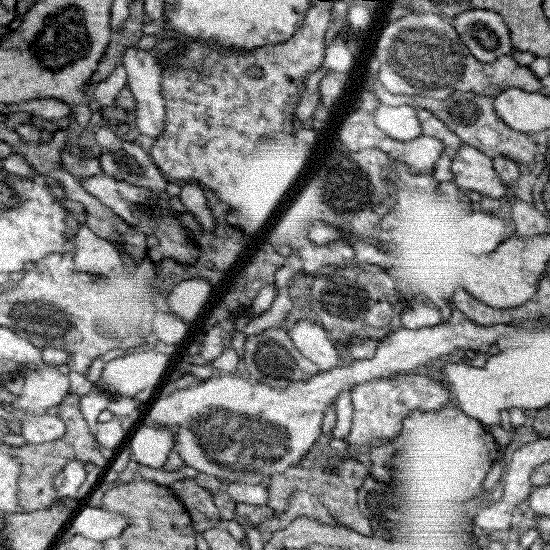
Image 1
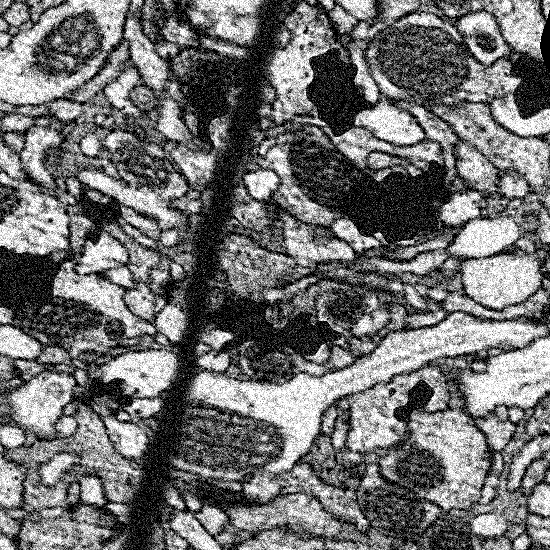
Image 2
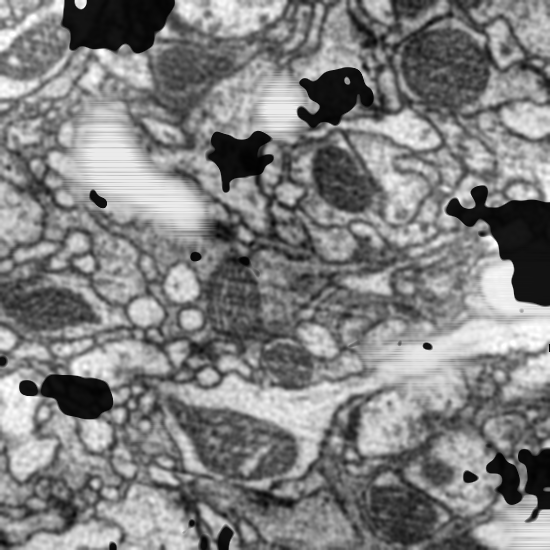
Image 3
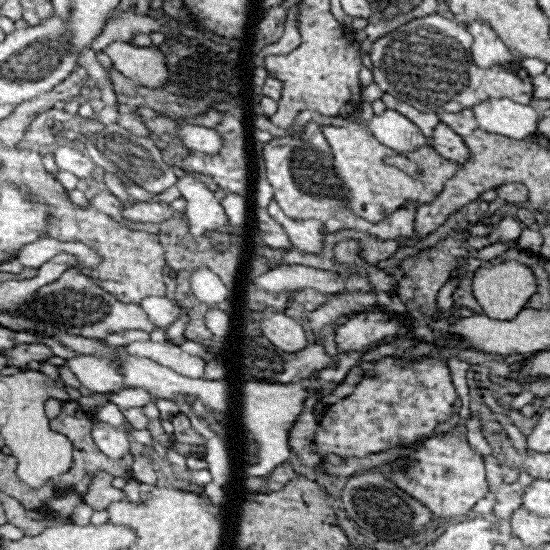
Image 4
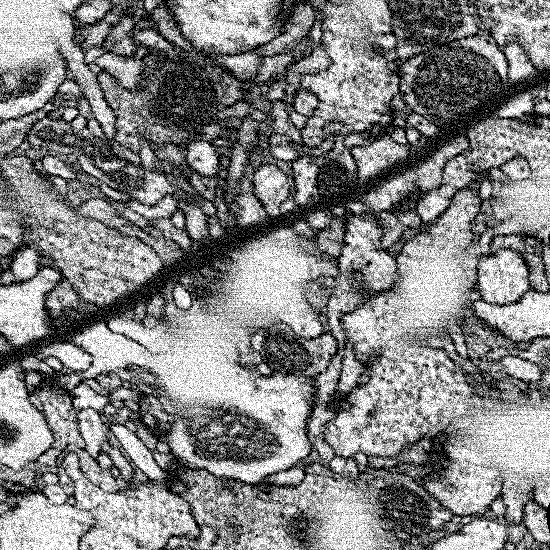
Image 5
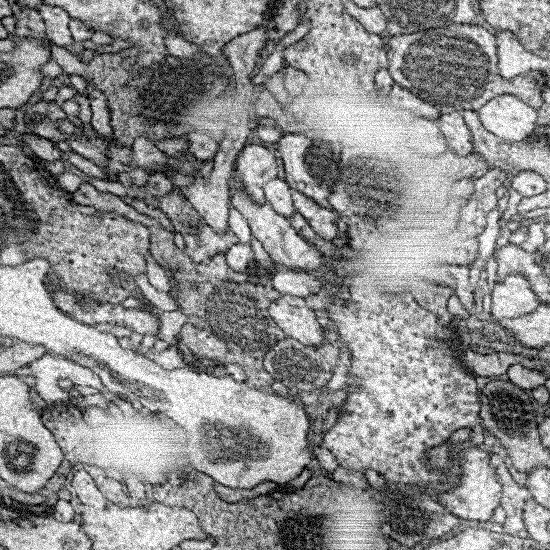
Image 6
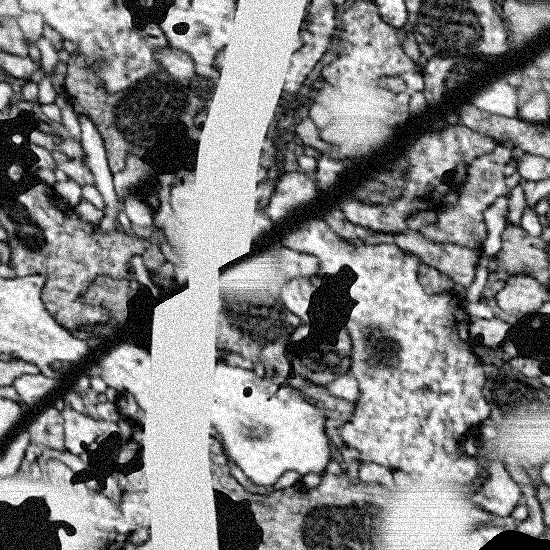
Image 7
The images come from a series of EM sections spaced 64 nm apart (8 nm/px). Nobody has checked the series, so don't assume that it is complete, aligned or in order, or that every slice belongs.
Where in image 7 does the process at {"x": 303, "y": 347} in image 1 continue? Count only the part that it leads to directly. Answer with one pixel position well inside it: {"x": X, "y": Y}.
{"x": 303, "y": 299}

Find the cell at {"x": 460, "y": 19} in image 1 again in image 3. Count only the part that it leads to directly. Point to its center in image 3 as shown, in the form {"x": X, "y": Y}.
{"x": 502, "y": 46}

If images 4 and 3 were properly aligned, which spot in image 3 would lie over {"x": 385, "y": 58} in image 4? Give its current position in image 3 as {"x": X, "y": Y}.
{"x": 405, "y": 60}

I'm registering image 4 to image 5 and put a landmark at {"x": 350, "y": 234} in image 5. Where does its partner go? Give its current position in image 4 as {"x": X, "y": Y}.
{"x": 336, "y": 246}

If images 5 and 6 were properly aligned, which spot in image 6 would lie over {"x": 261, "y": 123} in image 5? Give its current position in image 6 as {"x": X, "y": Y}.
{"x": 252, "y": 106}

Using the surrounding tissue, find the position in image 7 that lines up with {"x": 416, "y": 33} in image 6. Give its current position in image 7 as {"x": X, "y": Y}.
{"x": 447, "y": 59}

